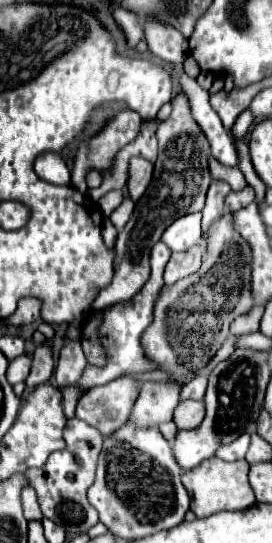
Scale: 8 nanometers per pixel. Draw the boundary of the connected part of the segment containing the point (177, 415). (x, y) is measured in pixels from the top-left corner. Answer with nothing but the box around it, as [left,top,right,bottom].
[174,400,204,430]

